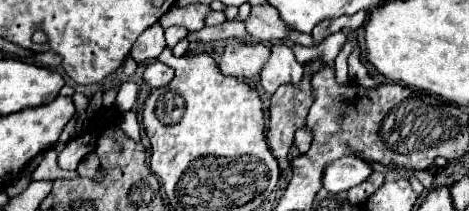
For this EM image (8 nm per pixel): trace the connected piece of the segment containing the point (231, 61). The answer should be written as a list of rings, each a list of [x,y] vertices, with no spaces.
[[[227,40],[219,70],[225,76],[235,76],[239,80],[253,78],[261,72],[261,64],[269,58],[269,48],[261,42],[241,42],[241,40]]]

